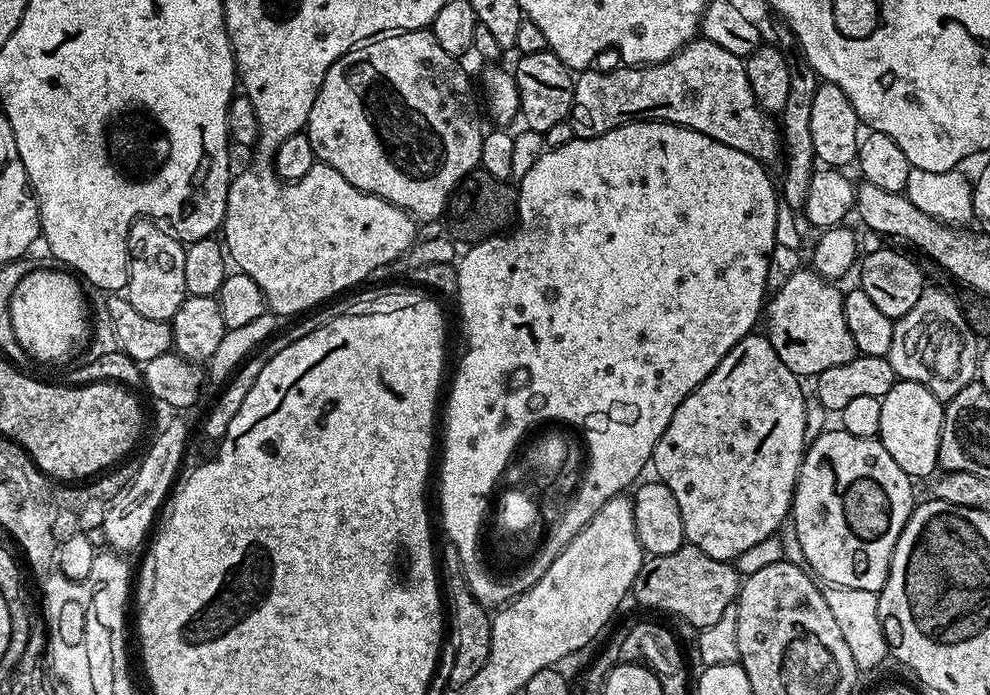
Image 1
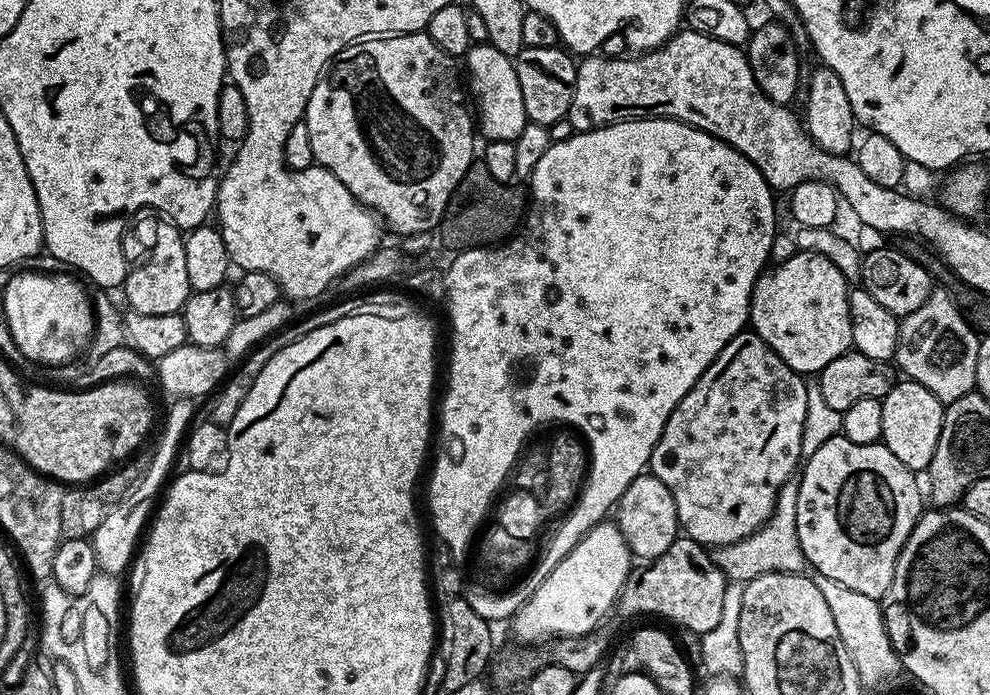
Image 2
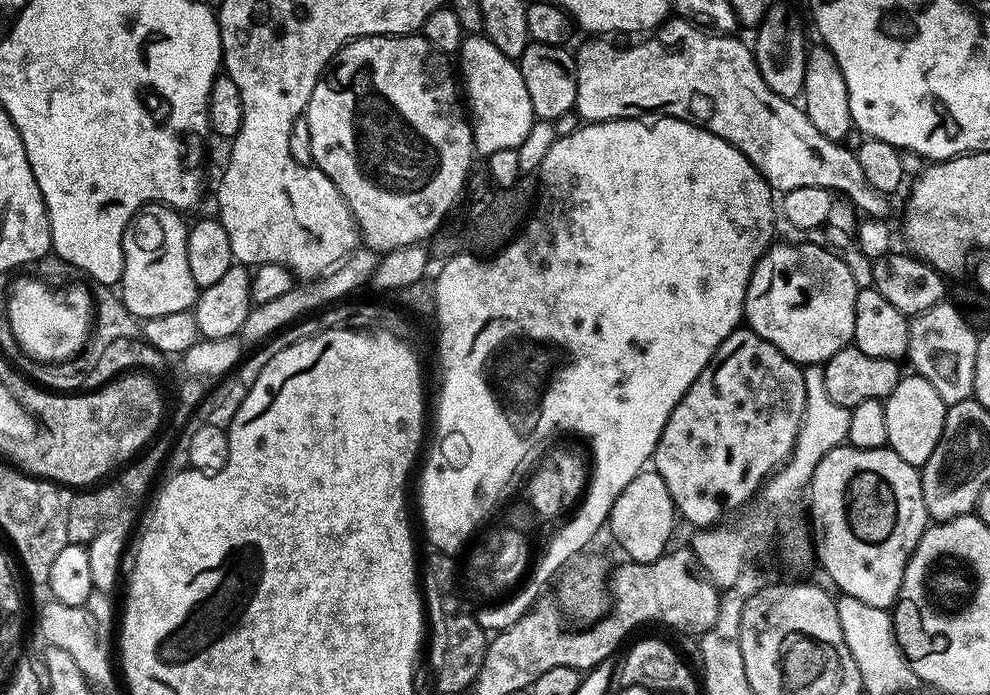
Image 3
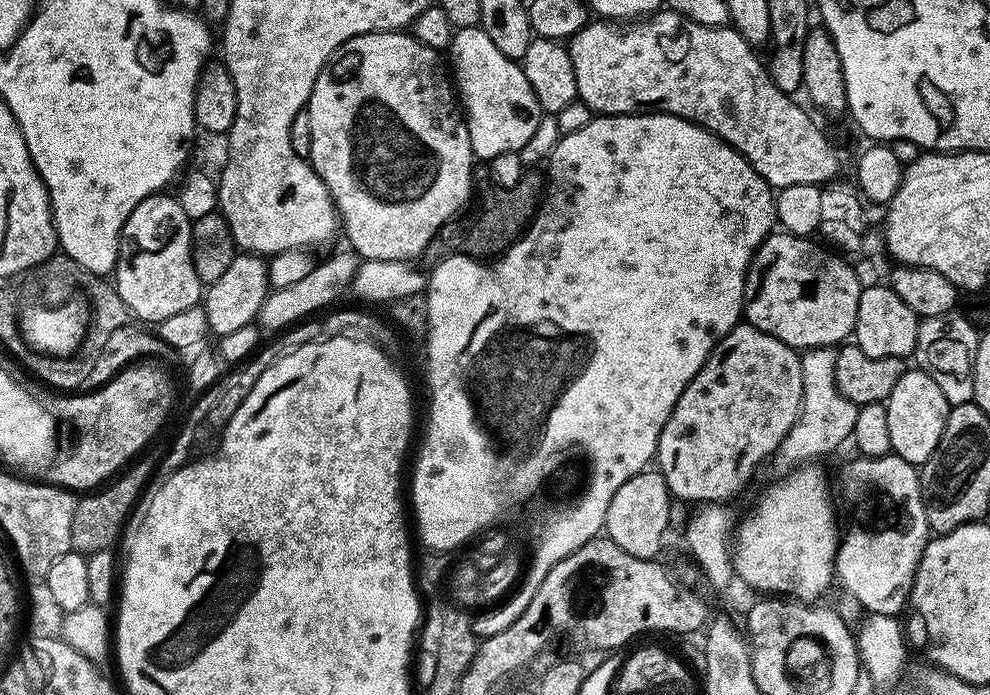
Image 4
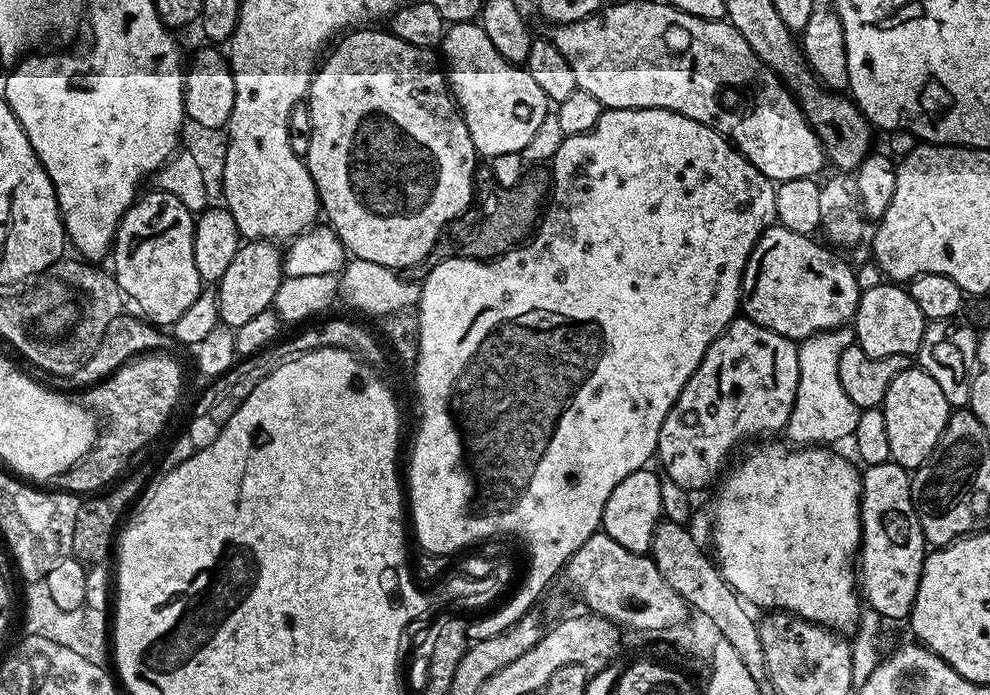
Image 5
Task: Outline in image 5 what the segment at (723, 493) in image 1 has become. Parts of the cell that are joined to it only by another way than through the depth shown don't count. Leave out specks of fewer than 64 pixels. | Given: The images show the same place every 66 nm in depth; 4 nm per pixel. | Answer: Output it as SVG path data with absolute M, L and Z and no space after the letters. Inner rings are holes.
M747 318L733 320L728 329L706 350L698 370L694 370L682 394L678 394L674 406L666 414L666 422L662 422L656 456L664 467L663 475L689 490L704 488L712 483L715 485L729 463L728 455L744 439L755 441L757 438L768 438L771 437L768 436L771 432L776 432L779 428L781 431L787 425L797 390L797 341L774 330L766 330L766 326L758 326L758 322Z

